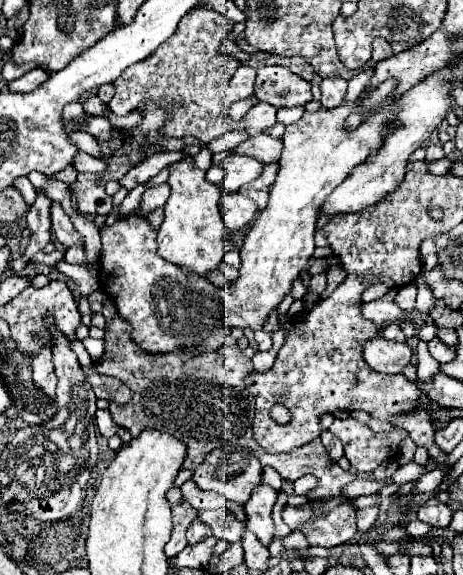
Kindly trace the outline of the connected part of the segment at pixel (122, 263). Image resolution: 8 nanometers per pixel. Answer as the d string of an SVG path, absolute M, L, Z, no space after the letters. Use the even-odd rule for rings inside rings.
M386 80L368 96L344 102L332 110L320 108L314 114L304 112L298 122L286 126L276 184L270 188L268 206L258 214L258 220L244 238L240 274L228 288L216 288L208 278L158 256L156 232L140 216L120 218L114 226L102 228L100 284L114 300L118 314L132 324L132 342L142 352L168 354L194 350L198 346L204 346L208 352L218 352L228 338L226 322L230 322L230 330L264 328L270 312L278 310L316 248L314 228L322 200L344 182L352 168L362 164L370 152L378 150L386 138L388 122L396 112L396 100L386 100L392 88L396 88L394 80ZM360 108L366 112L364 124L354 132L346 132L346 116Z

